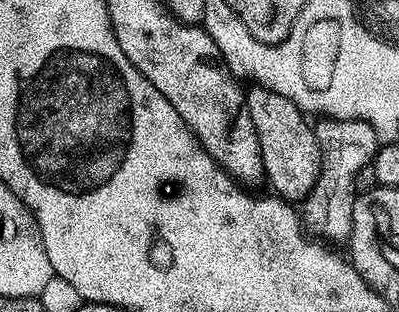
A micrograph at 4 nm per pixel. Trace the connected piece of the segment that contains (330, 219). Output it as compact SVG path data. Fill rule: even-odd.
M321 117L316 120L315 130L321 147L321 168L311 193L303 200L303 223L322 240L345 241L353 228L353 206L359 194L353 175L372 164L379 140L373 126L362 119Z

